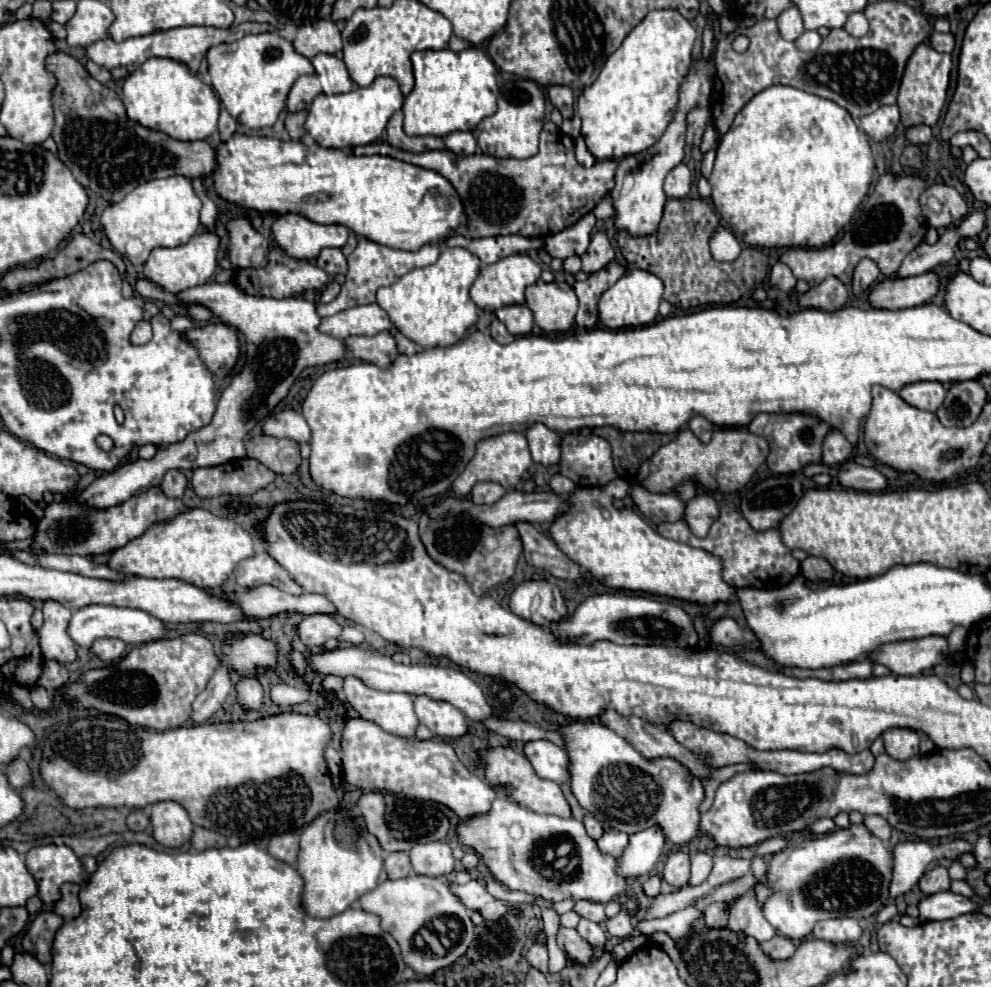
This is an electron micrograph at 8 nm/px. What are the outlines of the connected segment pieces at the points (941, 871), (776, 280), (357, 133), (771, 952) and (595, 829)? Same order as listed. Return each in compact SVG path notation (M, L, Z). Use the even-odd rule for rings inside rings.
M936 866L932 868L930 872L926 872L920 882L918 882L920 890L930 896L930 894L936 894L936 892L944 892L944 890L950 890L950 876L948 876L948 870L944 866Z
M782 262L774 264L774 268L772 268L772 272L770 272L770 280L772 280L772 284L776 284L782 292L792 292L794 286L796 286L796 276L794 276L792 270L790 270L786 264L782 264Z
M378 76L370 86L354 88L346 94L320 94L308 108L306 132L324 148L344 148L376 142L392 114L402 108L402 100L404 96L400 94L398 82L390 76Z
M774 936L768 942L760 942L760 948L772 960L788 960L796 952L796 942L790 938Z
M586 816L586 818L584 818L584 826L586 826L586 832L588 832L588 836L592 836L594 840L600 840L600 838L602 838L602 834L604 834L604 828L602 828L602 824L600 824L596 818L592 818L592 816Z

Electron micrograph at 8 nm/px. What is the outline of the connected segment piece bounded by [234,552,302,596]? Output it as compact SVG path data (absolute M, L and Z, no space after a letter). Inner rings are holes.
M256 552L252 558L240 562L234 570L234 576L236 582L244 588L258 588L264 584L272 584L294 596L302 594L302 588L286 574L286 570L268 552Z

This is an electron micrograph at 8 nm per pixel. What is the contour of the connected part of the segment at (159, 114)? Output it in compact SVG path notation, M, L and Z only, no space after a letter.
M148 58L138 70L134 70L124 82L122 94L128 118L168 134L180 140L200 140L216 132L220 104L210 86L198 76L192 76L188 68L170 58Z

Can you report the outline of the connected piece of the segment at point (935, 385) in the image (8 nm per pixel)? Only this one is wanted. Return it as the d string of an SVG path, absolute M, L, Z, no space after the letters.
M914 382L906 384L898 396L914 408L936 412L946 398L946 388L940 382Z

